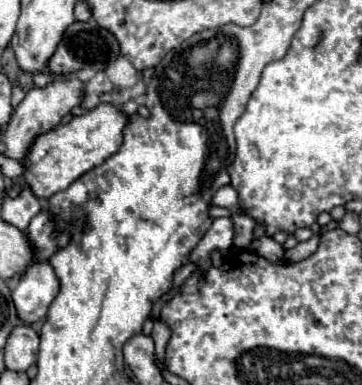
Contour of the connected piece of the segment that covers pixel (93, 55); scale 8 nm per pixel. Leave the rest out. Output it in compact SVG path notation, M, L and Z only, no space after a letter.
M75 21L63 35L57 51L53 53L53 57L49 59L49 71L51 73L75 73L83 67L89 67L93 71L101 71L107 69L109 63L113 63L117 57L121 55L119 51L119 43L115 39L113 33L109 33L107 29L99 27L95 21Z

